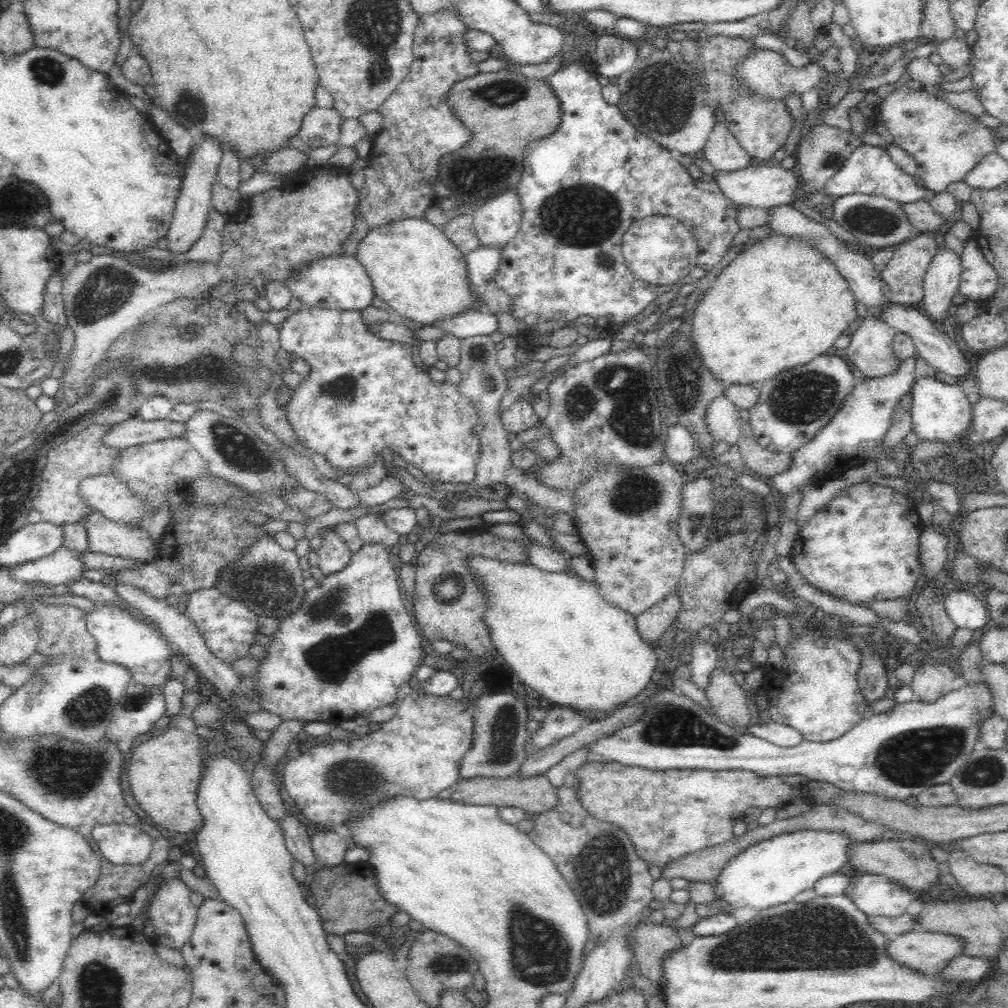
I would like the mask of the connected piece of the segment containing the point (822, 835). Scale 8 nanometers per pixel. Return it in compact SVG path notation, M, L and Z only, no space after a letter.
M796 830L776 834L730 857L720 874L710 883L716 897L732 908L748 906L760 912L772 906L794 901L797 894L813 888L819 878L838 872L839 868L847 864L847 850L852 841L854 841L853 838L836 830Z

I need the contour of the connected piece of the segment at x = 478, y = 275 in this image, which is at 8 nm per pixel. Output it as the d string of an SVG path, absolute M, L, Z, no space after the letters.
M479 246L464 256L471 291L475 296L481 296L488 282L494 280L501 259L501 250L502 248L495 248L495 246Z

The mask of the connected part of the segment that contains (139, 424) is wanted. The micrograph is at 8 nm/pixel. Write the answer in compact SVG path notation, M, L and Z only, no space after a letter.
M138 417L124 420L112 425L101 442L112 448L125 449L147 442L166 440L169 438L185 438L186 424L170 420L144 421Z

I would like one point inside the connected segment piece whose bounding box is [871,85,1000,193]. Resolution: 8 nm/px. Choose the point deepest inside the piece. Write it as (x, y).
(947, 143)

